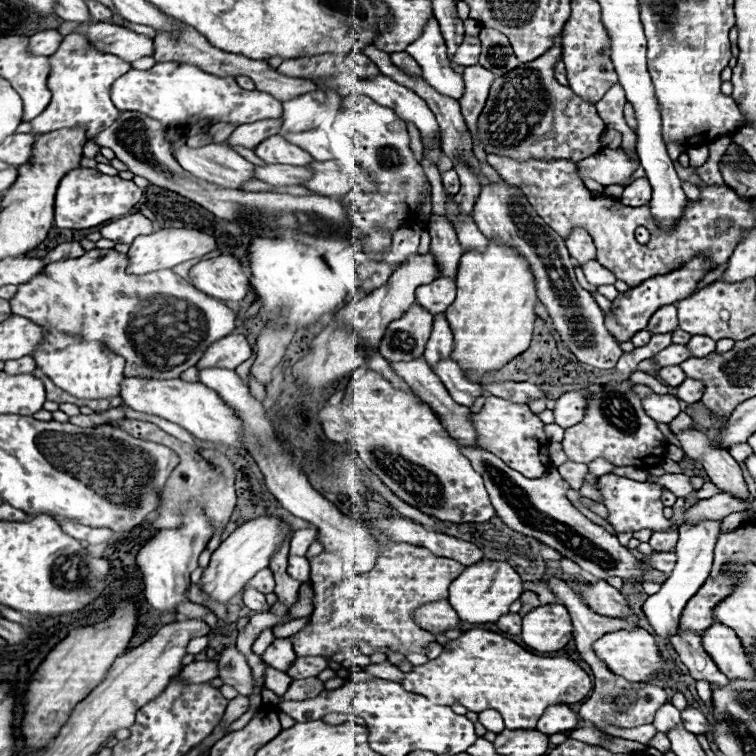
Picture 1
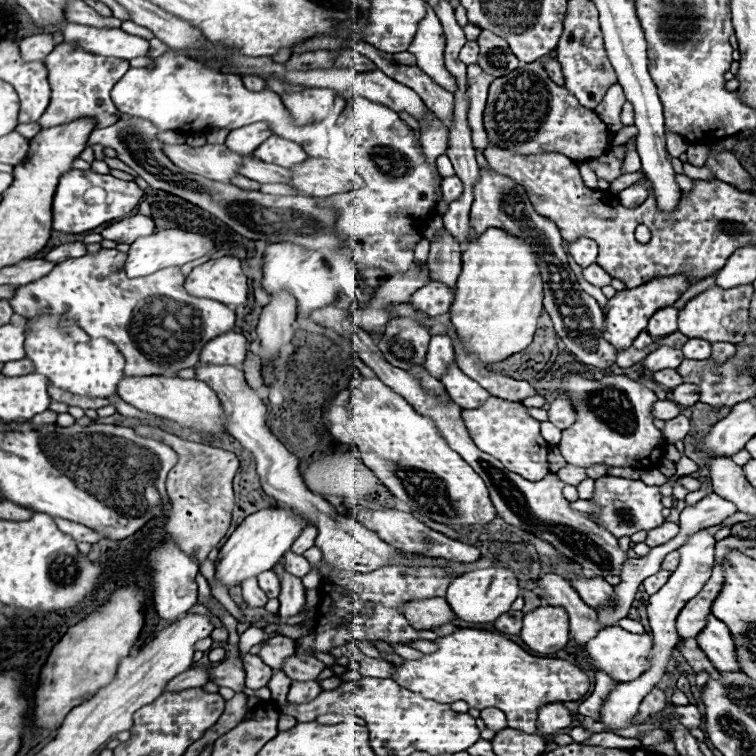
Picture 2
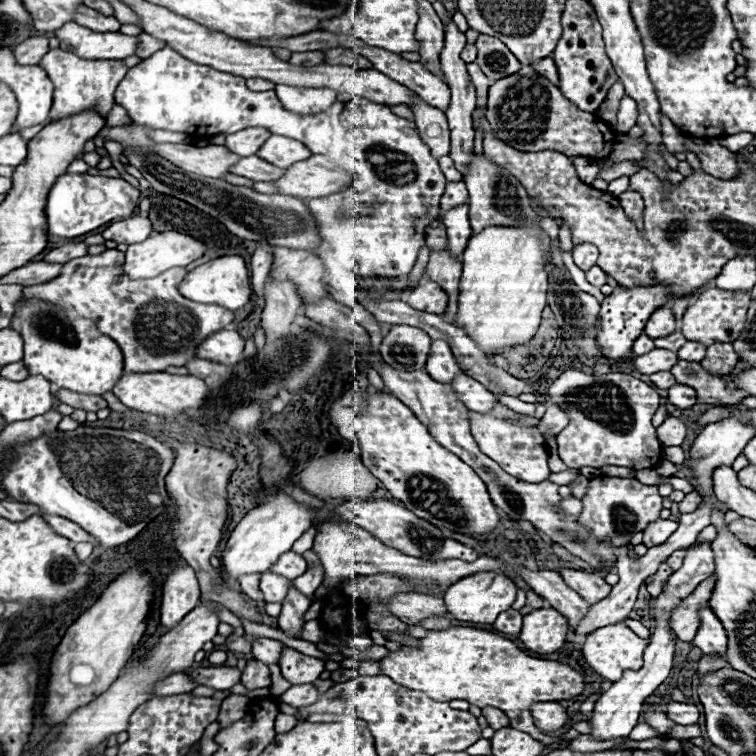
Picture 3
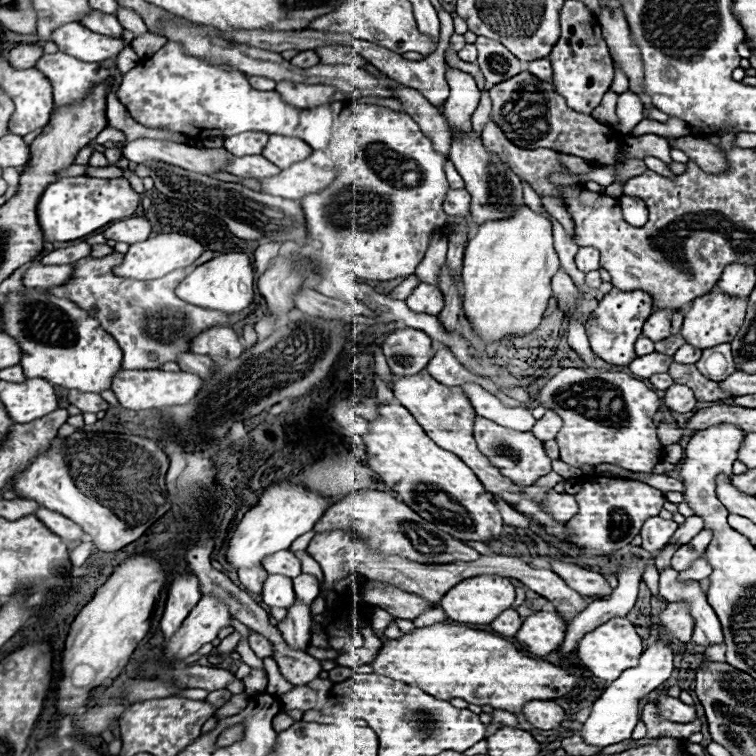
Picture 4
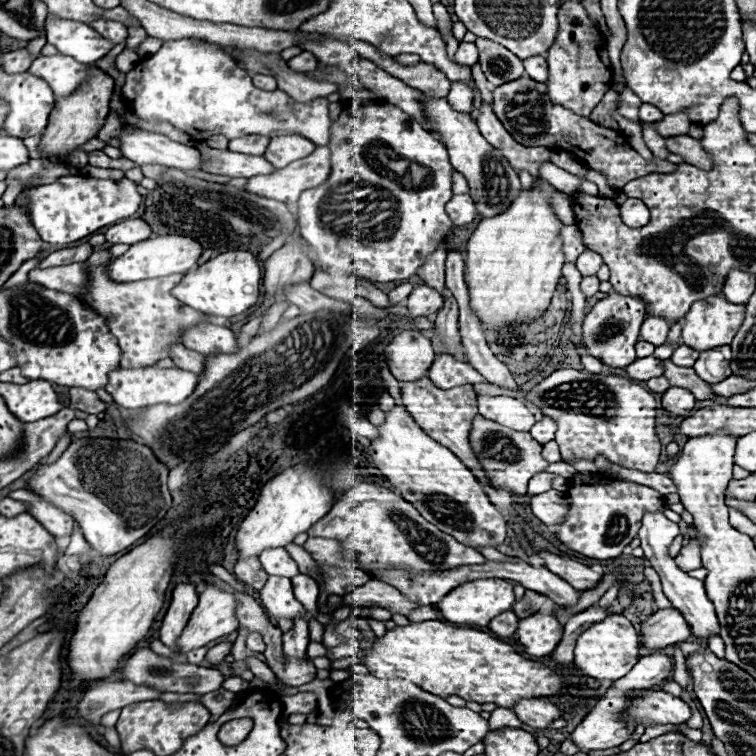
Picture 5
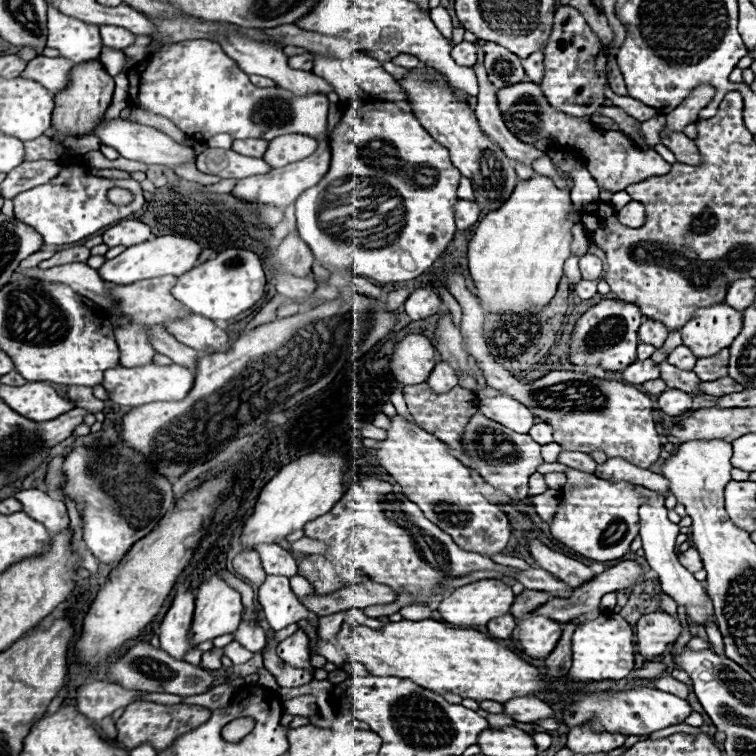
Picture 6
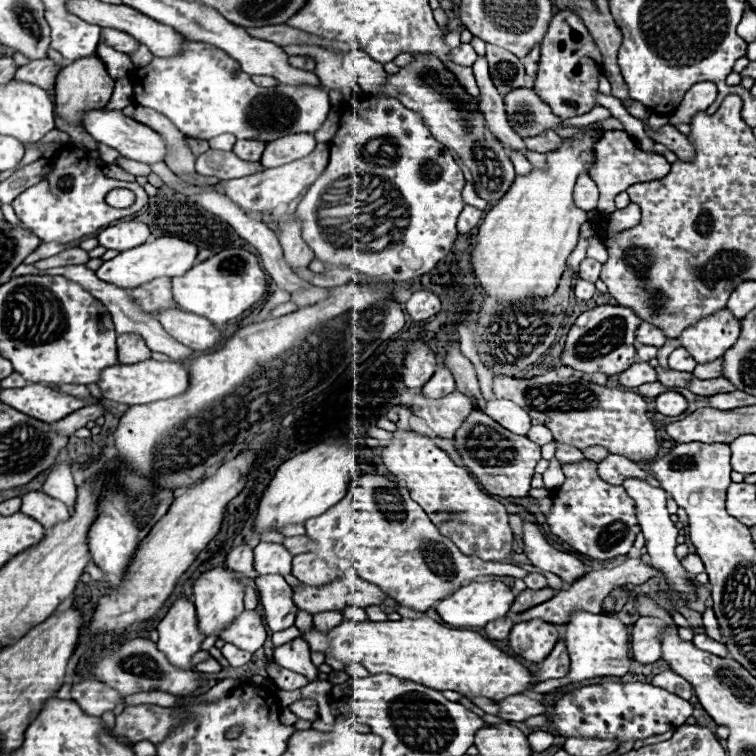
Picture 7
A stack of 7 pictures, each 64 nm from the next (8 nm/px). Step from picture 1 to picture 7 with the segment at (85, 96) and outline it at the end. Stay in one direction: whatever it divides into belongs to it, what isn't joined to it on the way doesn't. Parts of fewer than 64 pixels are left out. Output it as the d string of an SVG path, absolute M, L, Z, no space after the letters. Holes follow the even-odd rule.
M46 58L46 60L28 62L26 66L18 68L14 80L36 84L36 86L48 90L48 88L52 88L56 84L56 76L58 76L58 72L56 72L54 62L50 58Z

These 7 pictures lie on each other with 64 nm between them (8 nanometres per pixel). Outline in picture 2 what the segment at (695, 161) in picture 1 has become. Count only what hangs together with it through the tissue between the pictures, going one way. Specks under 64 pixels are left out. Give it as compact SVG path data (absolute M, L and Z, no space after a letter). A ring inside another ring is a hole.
M690 145L686 151L687 162L692 166L702 167L708 156L708 149L705 145Z

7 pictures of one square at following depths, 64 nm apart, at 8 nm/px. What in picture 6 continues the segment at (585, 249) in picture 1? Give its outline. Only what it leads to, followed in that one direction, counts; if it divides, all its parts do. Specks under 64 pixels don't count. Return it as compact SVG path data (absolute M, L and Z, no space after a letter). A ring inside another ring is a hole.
M584 254L580 258L580 272L582 272L582 278L592 278L592 280L598 280L600 278L600 272L602 272L602 260L592 256L592 254Z

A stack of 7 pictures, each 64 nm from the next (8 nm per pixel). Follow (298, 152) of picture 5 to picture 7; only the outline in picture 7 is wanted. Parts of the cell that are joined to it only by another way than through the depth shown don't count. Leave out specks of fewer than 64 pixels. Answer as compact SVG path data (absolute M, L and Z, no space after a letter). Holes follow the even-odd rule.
M288 134L284 138L276 138L266 144L260 164L264 168L282 166L286 162L308 156L316 146L314 134Z

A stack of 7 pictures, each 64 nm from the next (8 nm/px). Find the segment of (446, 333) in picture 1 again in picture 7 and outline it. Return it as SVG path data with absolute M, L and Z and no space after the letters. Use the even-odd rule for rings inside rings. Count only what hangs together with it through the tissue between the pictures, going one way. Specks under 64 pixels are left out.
M438 368L434 376L422 386L424 398L444 398L444 394L450 394L452 390L456 390L456 384L448 368Z

